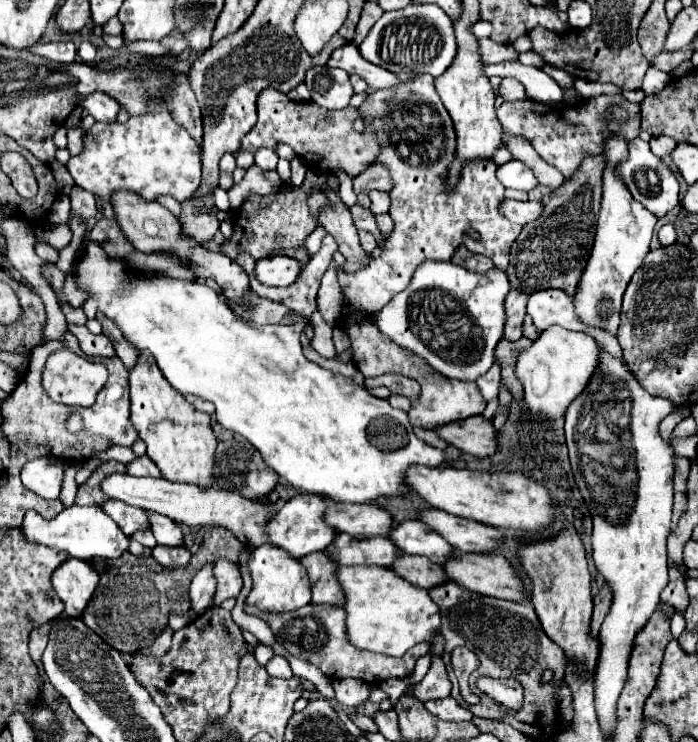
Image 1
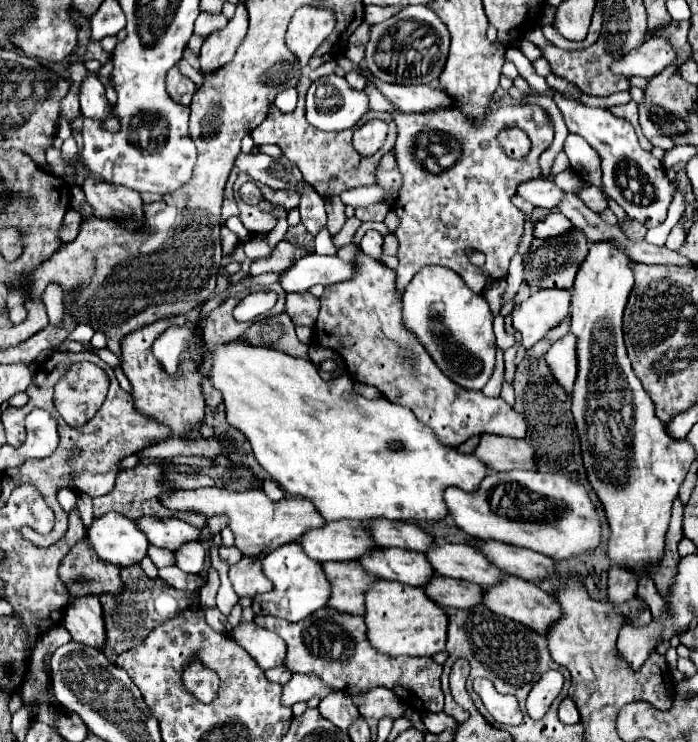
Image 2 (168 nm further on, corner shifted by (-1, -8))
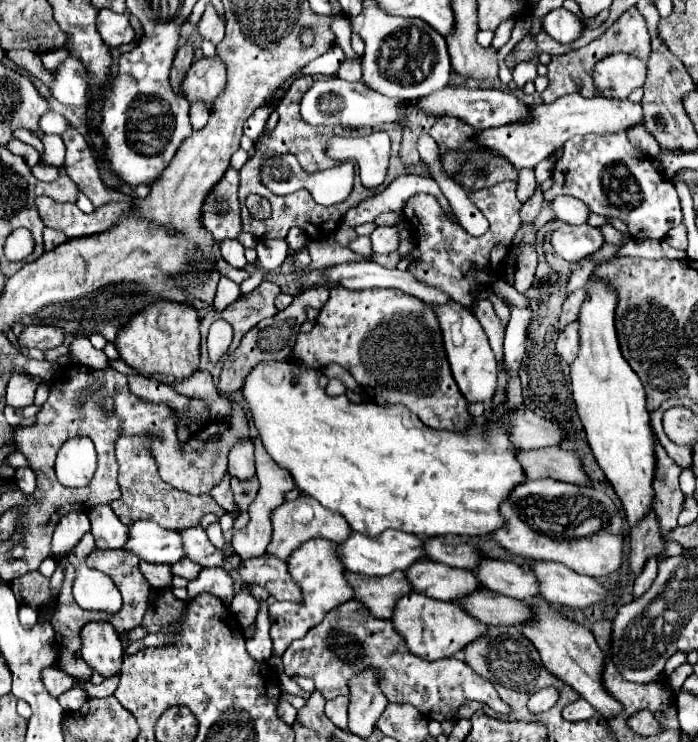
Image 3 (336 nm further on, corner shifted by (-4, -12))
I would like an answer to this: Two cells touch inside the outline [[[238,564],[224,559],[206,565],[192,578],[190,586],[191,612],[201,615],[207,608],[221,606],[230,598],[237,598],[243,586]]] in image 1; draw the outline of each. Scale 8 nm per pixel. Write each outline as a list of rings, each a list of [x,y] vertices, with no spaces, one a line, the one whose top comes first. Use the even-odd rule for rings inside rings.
[[[224,559],[217,560],[213,565],[213,575],[216,590],[212,595],[212,607],[221,606],[222,602],[230,598],[237,598],[243,586],[242,575],[238,564]]]
[[[206,565],[192,578],[189,592],[190,609],[195,614],[201,615],[207,611],[207,608],[212,607],[212,595],[216,590],[216,581],[212,569],[213,565]]]

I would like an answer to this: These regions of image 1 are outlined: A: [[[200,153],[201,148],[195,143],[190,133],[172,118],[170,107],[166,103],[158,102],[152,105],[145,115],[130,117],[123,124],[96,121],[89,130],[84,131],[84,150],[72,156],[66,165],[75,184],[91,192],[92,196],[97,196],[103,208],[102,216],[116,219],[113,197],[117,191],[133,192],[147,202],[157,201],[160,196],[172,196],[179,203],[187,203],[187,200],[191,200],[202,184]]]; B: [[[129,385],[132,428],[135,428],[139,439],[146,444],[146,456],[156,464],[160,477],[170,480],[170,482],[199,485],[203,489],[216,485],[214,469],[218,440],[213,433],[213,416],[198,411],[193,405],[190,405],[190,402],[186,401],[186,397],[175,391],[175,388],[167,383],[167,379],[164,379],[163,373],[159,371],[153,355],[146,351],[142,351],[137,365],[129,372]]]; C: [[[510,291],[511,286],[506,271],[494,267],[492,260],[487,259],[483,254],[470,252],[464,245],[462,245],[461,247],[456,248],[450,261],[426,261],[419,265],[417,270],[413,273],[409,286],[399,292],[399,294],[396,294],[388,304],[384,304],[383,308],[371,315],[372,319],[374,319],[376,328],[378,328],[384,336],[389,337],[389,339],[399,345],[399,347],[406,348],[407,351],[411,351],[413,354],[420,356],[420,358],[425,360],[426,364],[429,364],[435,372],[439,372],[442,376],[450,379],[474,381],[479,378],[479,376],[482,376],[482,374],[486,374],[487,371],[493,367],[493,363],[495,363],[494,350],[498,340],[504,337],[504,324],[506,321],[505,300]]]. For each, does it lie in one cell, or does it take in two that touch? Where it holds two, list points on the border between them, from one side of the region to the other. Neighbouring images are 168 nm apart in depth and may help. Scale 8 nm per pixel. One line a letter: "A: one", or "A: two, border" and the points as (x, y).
A: one
B: one
C: two, border (450, 262), (478, 273), (493, 267)

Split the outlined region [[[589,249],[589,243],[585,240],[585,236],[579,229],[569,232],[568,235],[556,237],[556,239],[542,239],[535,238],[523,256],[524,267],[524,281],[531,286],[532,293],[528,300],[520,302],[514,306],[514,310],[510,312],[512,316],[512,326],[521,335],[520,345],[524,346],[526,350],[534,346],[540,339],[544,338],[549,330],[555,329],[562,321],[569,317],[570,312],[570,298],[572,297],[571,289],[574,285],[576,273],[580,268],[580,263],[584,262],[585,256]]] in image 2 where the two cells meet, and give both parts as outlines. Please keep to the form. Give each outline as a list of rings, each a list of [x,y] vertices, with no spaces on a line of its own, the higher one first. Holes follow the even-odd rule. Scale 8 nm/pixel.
[[[579,229],[556,239],[542,241],[535,238],[523,256],[524,281],[532,290],[552,287],[571,290],[580,263],[584,262],[588,249],[589,243]]]
[[[542,288],[532,290],[528,300],[516,304],[510,316],[514,330],[521,335],[519,346],[530,349],[569,317],[571,297],[571,290]]]

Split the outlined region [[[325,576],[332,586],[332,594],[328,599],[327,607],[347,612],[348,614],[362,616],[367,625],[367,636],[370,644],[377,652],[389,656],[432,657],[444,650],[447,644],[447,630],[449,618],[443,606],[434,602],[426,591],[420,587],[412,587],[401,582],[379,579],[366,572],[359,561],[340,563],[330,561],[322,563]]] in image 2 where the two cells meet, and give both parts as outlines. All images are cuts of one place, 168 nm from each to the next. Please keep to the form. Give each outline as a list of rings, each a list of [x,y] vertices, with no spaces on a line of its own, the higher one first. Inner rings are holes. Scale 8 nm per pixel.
[[[330,561],[322,563],[322,568],[332,586],[327,607],[363,617],[366,592],[379,578],[366,572],[359,561]]]
[[[379,579],[366,592],[363,618],[370,644],[389,656],[432,657],[447,644],[448,615],[420,587]]]

